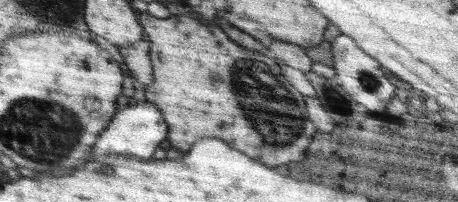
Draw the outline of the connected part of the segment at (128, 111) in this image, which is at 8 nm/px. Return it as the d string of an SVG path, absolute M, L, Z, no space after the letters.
M131 100L123 110L119 110L109 122L109 125L99 134L93 147L91 159L101 159L109 155L133 155L139 159L149 159L157 145L167 137L167 123L161 117L161 111L148 101Z

